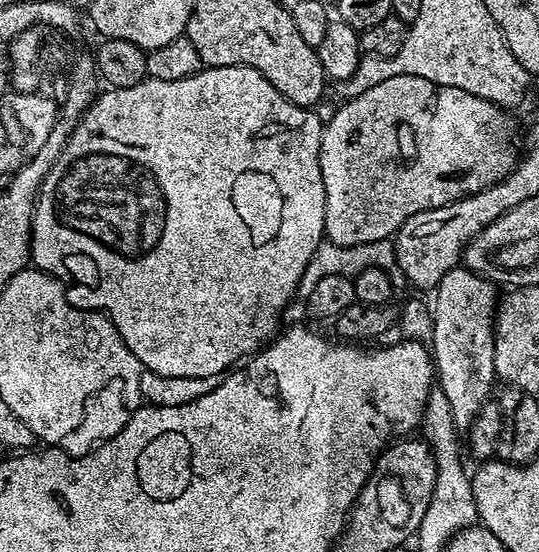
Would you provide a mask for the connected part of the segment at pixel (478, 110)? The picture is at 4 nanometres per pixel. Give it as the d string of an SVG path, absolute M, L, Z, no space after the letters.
M391 76L391 80L383 80L383 84L375 84L367 88L367 92L356 94L353 98L342 101L336 107L334 116L324 123L319 148L319 168L323 172L325 185L325 238L340 247L367 244L369 241L392 239L397 230L408 218L424 210L443 208L469 194L477 194L483 188L503 180L513 171L519 157L519 146L513 143L513 122L506 111L493 102L483 100L479 96L471 96L471 92L463 92L463 88L447 88L435 84L431 80L423 80L419 76Z

